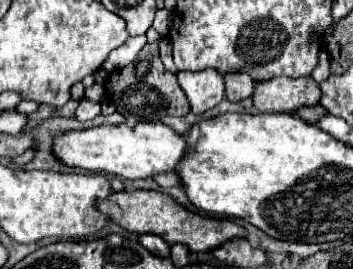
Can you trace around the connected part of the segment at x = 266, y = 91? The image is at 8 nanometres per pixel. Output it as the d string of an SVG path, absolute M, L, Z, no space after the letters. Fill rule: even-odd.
M312 77L268 79L258 83L252 93L254 109L260 113L290 113L304 105L316 105L318 101L320 87Z

